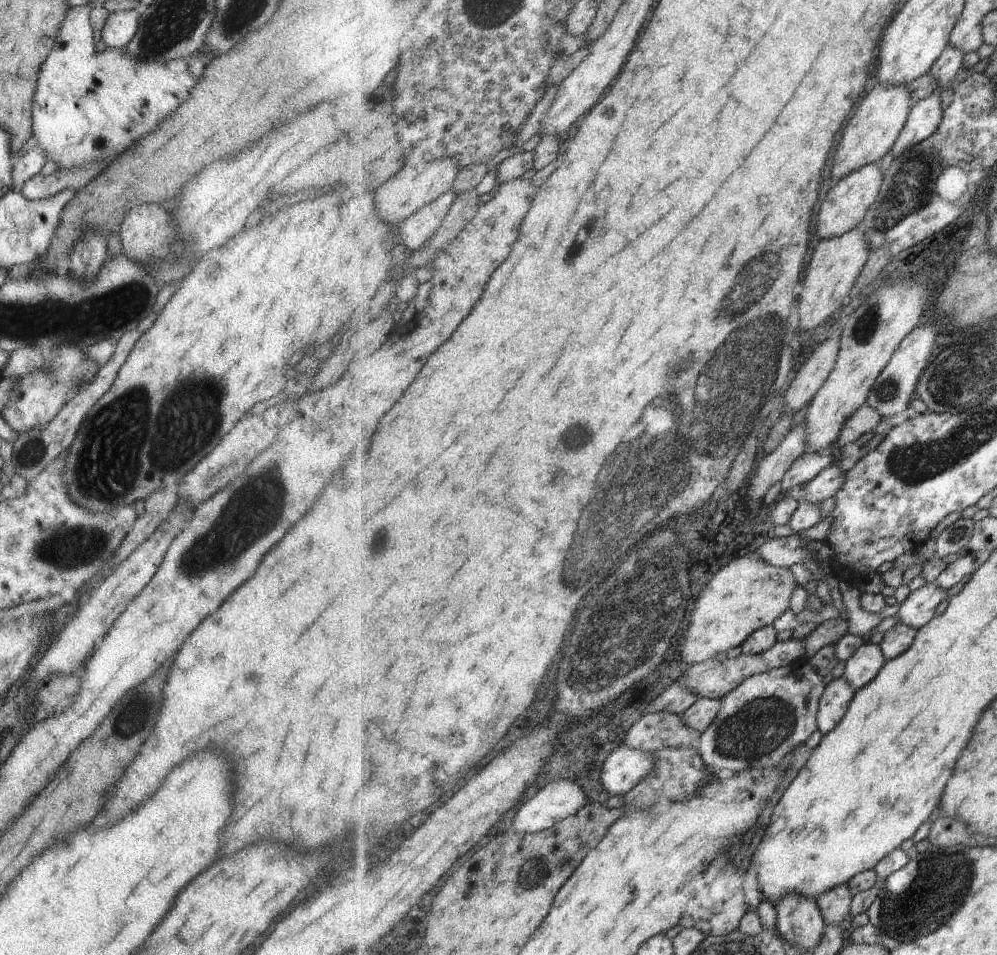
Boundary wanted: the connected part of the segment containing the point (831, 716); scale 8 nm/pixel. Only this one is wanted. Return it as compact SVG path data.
M844 676L832 679L826 685L818 710L818 730L823 735L842 722L856 691Z

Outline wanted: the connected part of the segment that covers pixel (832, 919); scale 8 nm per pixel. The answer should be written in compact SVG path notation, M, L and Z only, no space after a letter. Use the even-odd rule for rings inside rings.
M847 885L818 896L817 904L827 925L838 925L843 920L850 918L851 896L850 888Z

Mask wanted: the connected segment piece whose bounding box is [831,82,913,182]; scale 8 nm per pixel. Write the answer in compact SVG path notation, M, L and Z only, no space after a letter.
M874 84L868 91L863 102L859 104L856 113L851 118L849 126L845 127L845 134L838 144L833 158L833 176L839 182L843 177L858 171L863 167L876 164L883 156L887 156L906 127L910 112L913 108L913 97L907 85Z

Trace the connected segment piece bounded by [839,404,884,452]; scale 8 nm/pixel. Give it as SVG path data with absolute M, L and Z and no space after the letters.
M867 404L862 406L855 414L846 422L846 426L843 427L840 434L839 441L845 444L845 452L851 450L852 442L855 442L857 438L870 435L884 419L882 413L876 408Z

